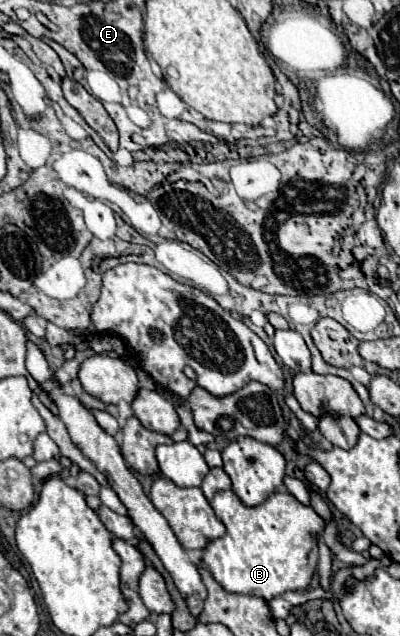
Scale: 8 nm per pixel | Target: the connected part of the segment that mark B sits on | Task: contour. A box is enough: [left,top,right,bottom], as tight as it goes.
[201,490,325,600]

